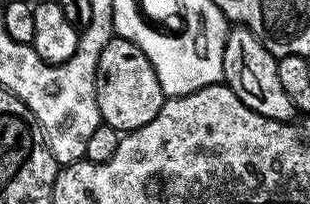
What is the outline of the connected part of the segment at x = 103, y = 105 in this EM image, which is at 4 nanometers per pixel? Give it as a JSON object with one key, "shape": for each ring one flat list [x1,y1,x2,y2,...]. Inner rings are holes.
{"shape":[[115,35,104,51,100,51,100,63,96,67,96,103,100,107,102,124,122,135,131,133,133,129,144,127,144,123,152,123,167,99,148,55,144,55,136,43]]}

